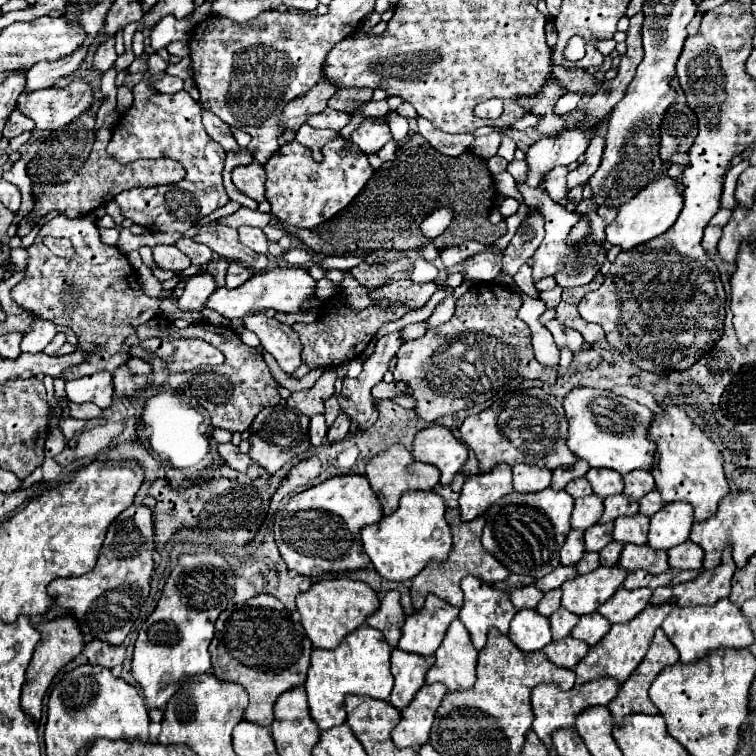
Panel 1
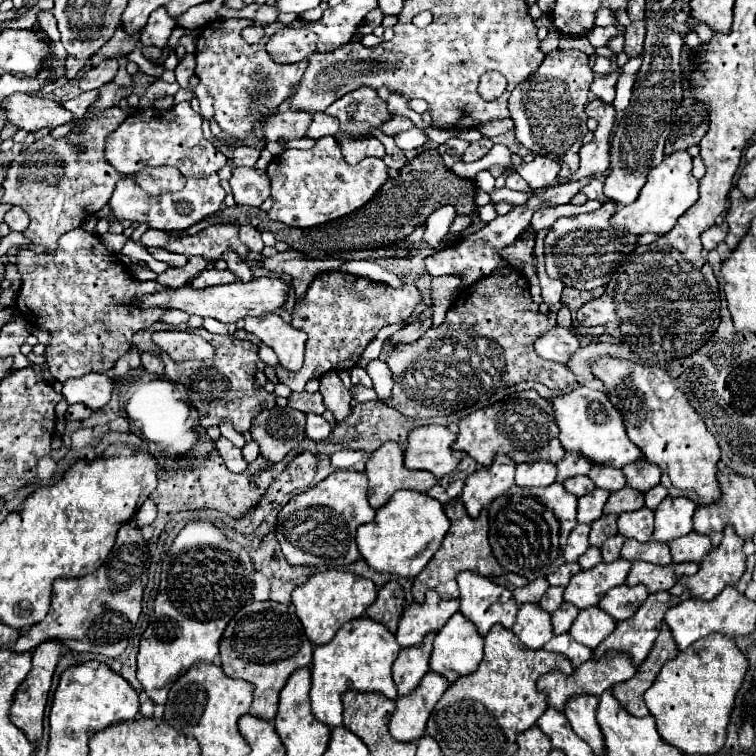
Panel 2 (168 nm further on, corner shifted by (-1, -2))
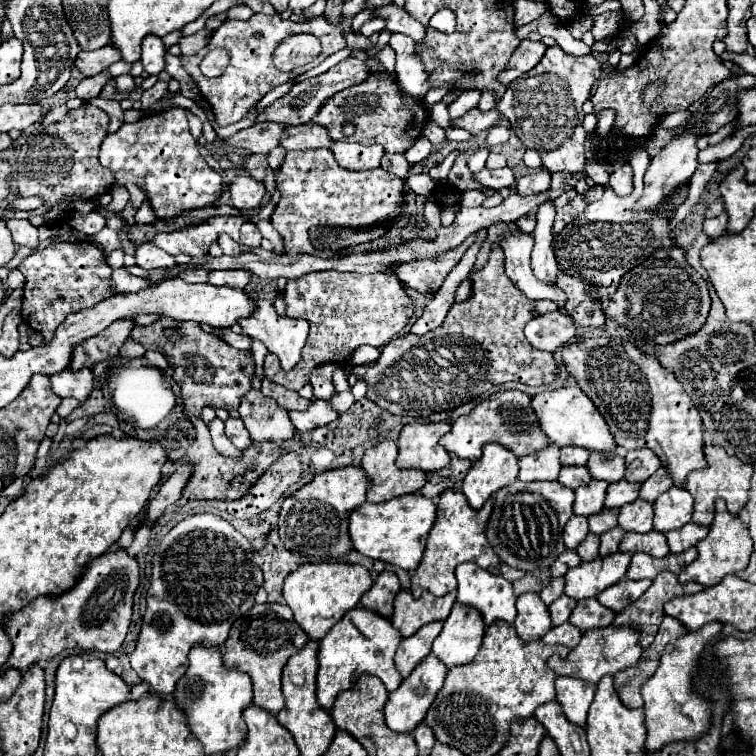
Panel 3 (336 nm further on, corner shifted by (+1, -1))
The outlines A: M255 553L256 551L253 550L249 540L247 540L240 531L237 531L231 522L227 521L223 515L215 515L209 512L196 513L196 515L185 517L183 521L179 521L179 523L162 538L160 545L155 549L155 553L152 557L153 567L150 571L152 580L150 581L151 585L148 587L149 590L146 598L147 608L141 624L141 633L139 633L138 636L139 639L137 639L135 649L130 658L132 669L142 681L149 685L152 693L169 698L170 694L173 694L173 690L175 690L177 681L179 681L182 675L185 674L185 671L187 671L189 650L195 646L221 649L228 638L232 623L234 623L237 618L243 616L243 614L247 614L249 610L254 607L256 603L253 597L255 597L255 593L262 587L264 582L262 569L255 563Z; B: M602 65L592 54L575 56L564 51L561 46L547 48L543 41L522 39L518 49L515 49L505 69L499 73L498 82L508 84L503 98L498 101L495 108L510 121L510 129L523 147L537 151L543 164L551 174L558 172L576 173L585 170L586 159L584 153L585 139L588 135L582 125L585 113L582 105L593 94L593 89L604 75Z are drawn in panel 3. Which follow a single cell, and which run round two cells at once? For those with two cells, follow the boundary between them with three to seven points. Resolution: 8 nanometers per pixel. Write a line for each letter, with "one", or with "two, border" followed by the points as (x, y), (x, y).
A: one
B: two, border (548, 48), (533, 66), (507, 83)

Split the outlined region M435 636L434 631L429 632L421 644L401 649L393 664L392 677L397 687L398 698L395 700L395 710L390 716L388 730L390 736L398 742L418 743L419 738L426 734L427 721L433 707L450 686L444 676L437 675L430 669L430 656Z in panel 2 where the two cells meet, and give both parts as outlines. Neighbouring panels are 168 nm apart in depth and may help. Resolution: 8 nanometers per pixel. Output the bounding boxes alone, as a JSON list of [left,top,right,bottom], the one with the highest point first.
[[392,632,436,696],[388,669,449,743]]

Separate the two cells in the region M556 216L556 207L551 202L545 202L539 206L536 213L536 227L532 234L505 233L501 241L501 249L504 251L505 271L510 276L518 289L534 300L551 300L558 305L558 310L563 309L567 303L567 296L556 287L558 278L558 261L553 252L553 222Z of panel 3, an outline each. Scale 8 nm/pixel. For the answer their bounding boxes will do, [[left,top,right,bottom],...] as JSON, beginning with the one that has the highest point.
[[530,202,558,286],[501,233,567,309]]

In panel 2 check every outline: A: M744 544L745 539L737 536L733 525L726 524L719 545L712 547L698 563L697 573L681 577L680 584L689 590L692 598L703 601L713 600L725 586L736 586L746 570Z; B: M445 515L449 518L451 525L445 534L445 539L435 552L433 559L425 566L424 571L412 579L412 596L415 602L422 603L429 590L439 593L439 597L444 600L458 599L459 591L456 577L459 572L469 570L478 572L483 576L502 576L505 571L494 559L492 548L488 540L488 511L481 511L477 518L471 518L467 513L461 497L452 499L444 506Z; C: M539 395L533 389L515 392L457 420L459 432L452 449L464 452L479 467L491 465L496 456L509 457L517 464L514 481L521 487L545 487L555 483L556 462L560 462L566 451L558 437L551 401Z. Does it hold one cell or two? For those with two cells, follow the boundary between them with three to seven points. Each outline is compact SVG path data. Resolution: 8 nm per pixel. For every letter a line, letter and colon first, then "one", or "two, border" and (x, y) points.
A: one
B: one
C: two, border (555, 463), (547, 459), (537, 459), (517, 464)

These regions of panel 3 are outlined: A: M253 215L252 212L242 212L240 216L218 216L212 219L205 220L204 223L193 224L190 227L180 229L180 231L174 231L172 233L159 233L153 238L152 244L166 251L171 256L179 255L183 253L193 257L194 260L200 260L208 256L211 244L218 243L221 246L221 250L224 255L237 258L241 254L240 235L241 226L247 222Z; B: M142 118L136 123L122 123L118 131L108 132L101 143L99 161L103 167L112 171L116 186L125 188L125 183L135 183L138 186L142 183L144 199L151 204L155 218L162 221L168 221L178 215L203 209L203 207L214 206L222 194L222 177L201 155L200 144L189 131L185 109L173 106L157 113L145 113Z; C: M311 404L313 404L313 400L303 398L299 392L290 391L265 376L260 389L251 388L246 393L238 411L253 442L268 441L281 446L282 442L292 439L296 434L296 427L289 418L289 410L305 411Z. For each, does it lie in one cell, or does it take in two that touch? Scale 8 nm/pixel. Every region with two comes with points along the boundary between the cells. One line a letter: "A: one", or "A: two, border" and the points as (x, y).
A: two, border (216, 242), (216, 239), (222, 233), (225, 233), (239, 243)
B: one
C: two, border (260, 389), (265, 395), (272, 398), (288, 411)

